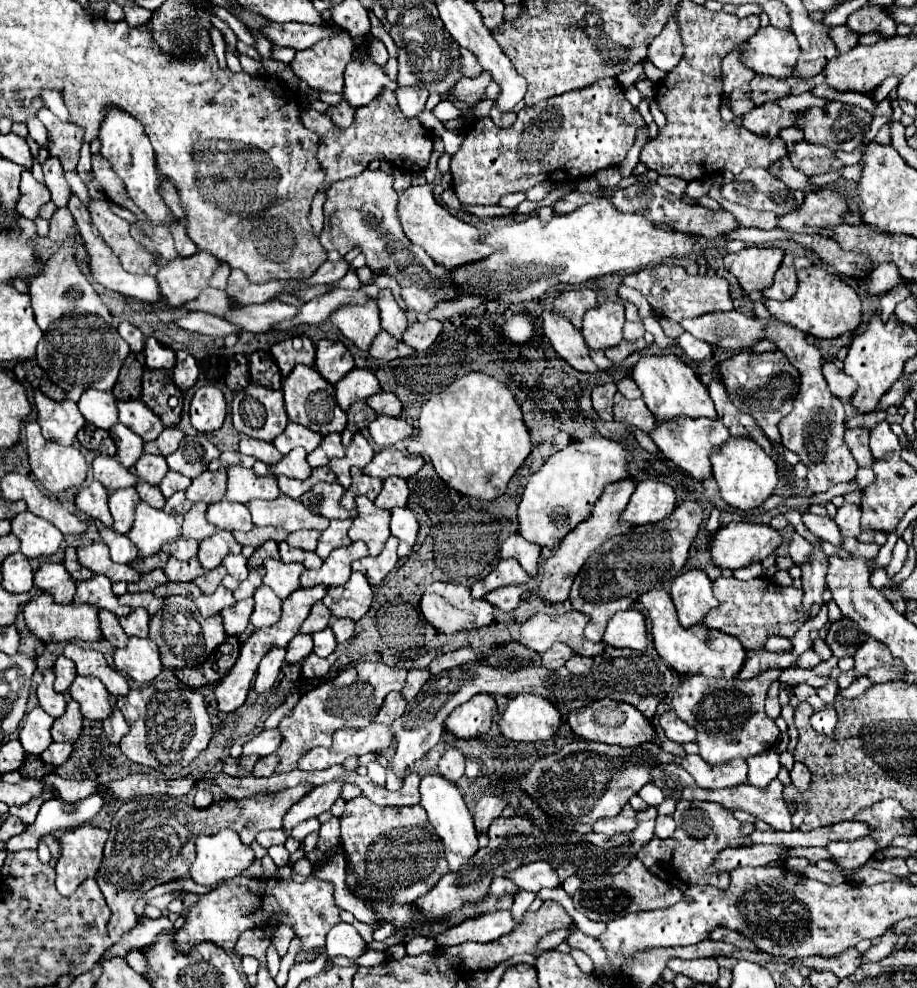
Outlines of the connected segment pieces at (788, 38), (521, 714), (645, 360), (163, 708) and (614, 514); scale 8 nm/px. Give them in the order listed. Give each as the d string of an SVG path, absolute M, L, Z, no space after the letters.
M773 26L759 28L741 44L741 62L755 74L785 80L791 76L797 56L801 54L795 34Z
M519 694L509 700L499 726L509 740L537 742L555 736L561 722L561 712L547 698Z
M641 356L633 368L633 380L643 392L647 408L653 412L655 422L667 422L671 418L689 416L689 418L715 418L713 400L709 398L707 388L695 376L695 372L681 362L677 356Z
M153 682L147 688L131 690L127 696L117 698L117 708L121 710L127 724L131 726L131 732L119 744L121 752L131 762L161 770L165 776L183 774L193 764L193 760L207 748L207 744L213 736L213 728L211 728L211 720L209 720L205 702L203 702L203 694L181 682Z
M625 478L625 480L619 480L615 484L609 484L605 486L601 498L595 502L589 518L585 522L581 522L579 526L575 526L575 530L571 530L563 542L559 544L557 550L553 550L553 554L543 562L543 580L541 580L541 586L539 586L539 596L543 600L549 600L549 602L565 602L569 598L569 590L571 590L571 584L573 584L573 578L577 576L577 572L581 570L581 566L585 564L585 560L589 558L589 554L593 550L597 550L607 538L615 536L615 534L625 534L631 526L621 522L621 512L625 510L631 494L635 490L635 482L631 478Z

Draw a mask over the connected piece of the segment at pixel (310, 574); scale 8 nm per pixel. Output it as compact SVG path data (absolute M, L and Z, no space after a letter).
M353 542L347 548L337 548L331 552L331 556L323 562L321 568L317 570L305 570L301 574L301 586L311 588L317 584L323 586L341 586L349 580L351 574L351 564L359 558L367 556L367 546L365 542Z

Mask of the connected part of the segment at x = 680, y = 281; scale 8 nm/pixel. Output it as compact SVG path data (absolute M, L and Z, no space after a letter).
M661 264L661 266L653 266L653 268L645 268L633 274L627 274L623 278L625 286L637 288L647 302L653 308L653 314L659 318L671 318L681 322L683 318L693 318L693 316L701 316L707 312L717 312L717 310L731 310L733 302L729 298L729 284L725 278L721 276L689 276L685 272L683 266L669 266L669 264Z

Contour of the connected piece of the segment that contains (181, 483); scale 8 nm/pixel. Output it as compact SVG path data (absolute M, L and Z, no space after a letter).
M167 472L167 476L161 480L159 488L161 488L163 496L169 498L169 496L173 496L177 490L187 490L189 484L191 484L191 480L189 480L187 476L177 474L177 472Z

